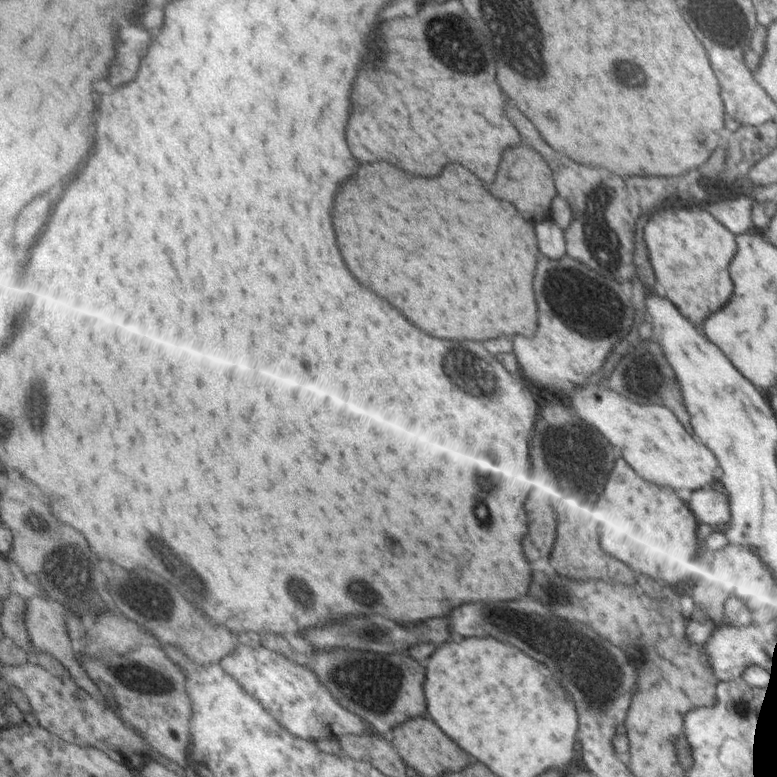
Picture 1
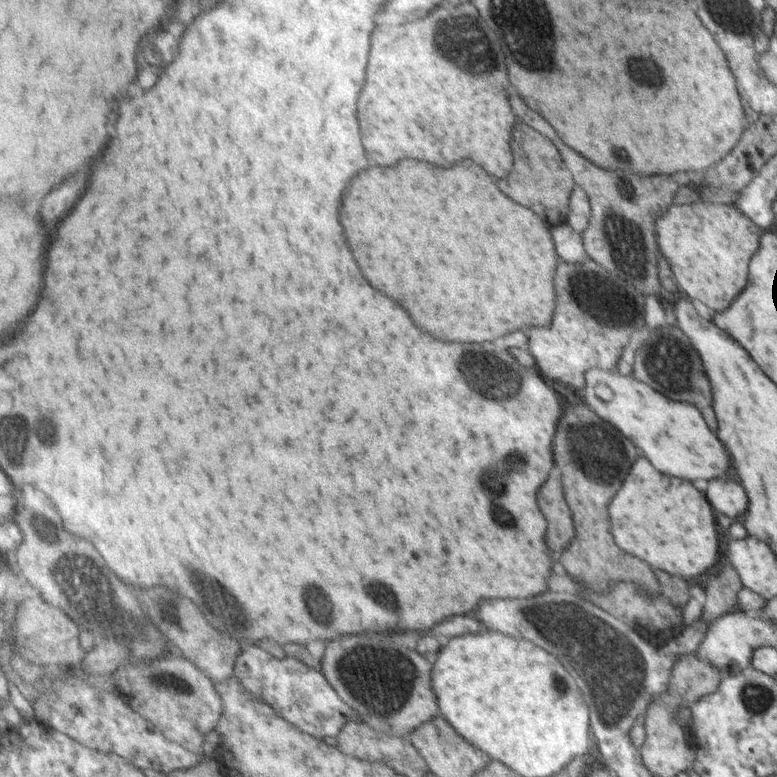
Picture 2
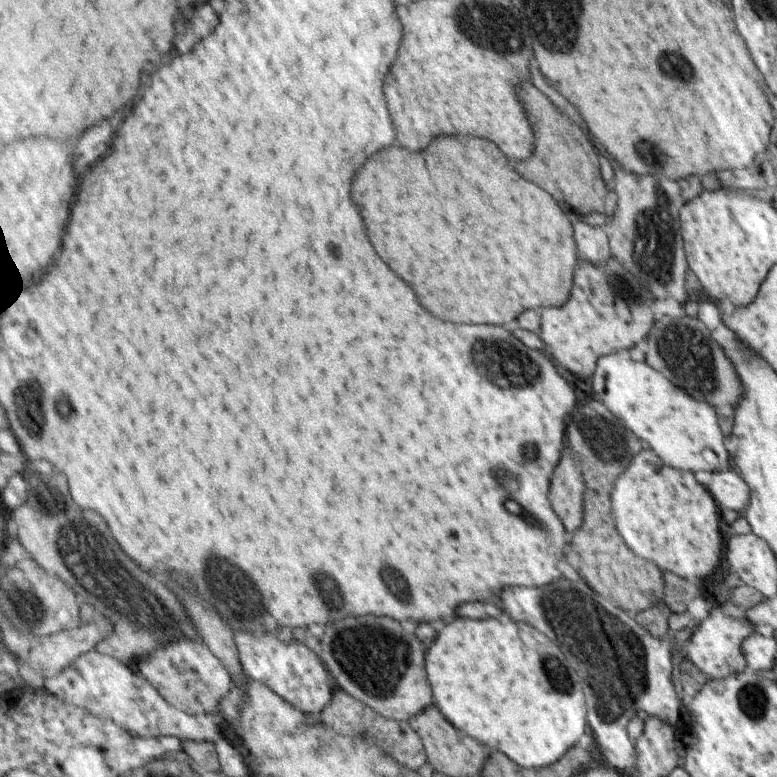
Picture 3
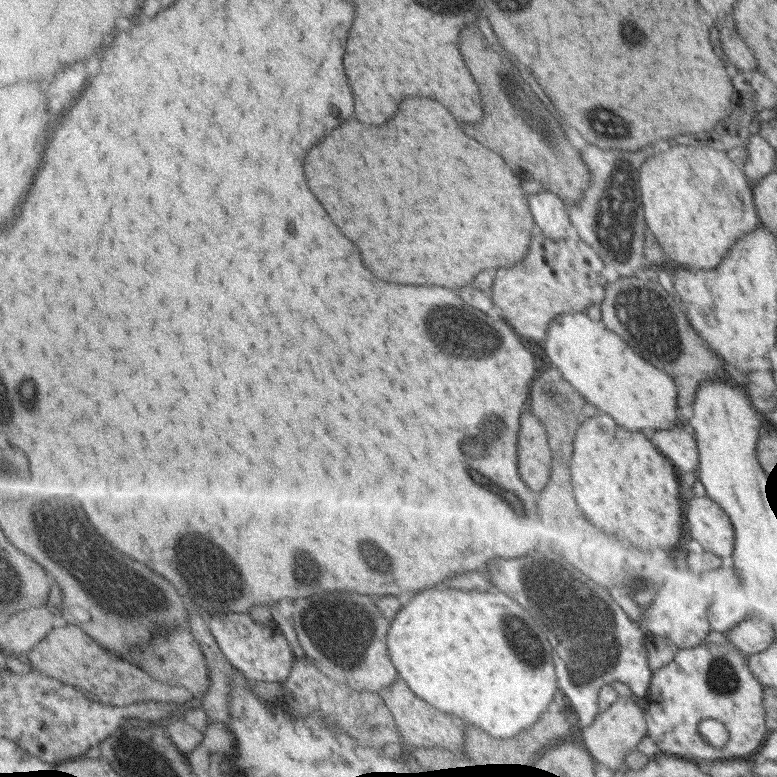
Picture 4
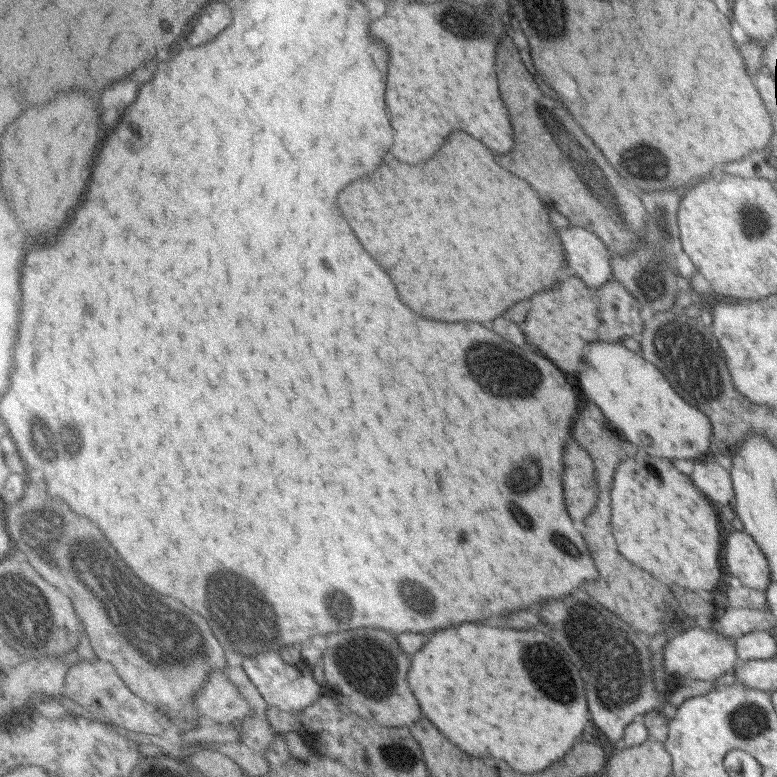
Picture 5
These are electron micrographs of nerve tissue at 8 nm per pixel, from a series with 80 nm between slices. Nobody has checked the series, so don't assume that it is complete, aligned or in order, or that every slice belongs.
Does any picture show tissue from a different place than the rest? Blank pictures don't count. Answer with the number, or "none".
none

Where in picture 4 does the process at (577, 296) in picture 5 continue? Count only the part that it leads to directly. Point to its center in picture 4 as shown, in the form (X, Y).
(561, 278)

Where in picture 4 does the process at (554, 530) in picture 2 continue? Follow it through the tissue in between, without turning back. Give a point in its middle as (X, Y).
(536, 456)

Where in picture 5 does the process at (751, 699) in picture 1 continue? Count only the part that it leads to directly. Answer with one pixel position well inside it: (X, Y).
(729, 717)

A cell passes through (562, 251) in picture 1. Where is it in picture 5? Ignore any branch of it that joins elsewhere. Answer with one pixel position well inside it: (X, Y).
(587, 255)

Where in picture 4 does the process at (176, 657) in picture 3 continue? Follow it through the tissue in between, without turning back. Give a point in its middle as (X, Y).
(177, 659)

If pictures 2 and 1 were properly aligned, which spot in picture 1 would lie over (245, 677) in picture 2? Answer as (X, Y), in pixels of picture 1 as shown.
(230, 679)

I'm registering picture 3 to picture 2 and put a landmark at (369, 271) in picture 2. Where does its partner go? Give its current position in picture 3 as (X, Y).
(391, 249)

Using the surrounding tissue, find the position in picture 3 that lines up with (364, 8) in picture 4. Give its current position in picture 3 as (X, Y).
(405, 42)

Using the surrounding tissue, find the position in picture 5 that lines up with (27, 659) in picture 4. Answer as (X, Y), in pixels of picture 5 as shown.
(56, 689)

